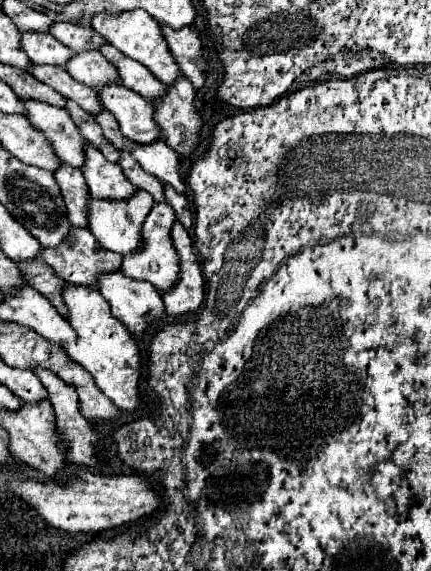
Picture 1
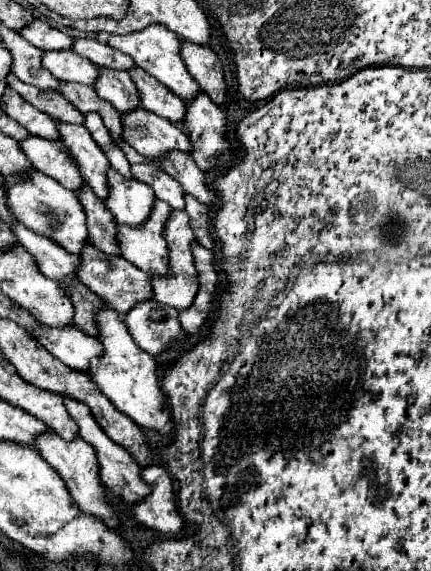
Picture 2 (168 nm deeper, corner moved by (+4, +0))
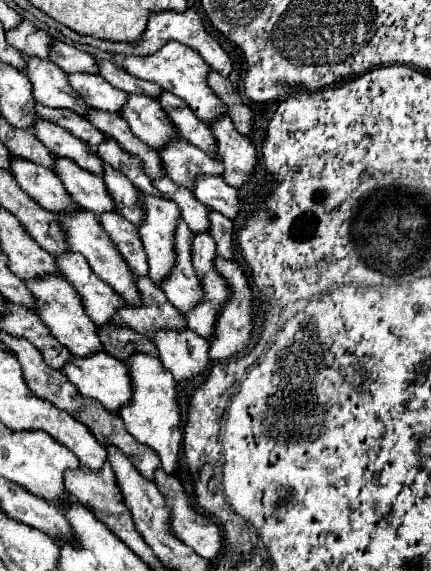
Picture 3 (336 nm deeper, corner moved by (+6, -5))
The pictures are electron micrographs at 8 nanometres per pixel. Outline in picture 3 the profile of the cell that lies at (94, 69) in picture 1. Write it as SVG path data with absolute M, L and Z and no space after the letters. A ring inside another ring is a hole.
M128 95L128 103L124 103L124 111L120 115L126 119L134 135L152 149L162 149L168 139L178 137L160 103L156 99L148 99L148 95Z

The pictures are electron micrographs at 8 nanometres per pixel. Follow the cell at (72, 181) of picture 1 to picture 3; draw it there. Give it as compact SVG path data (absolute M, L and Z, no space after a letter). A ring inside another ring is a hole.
M106 211L104 215L98 215L98 221L100 221L100 227L112 239L112 243L116 245L118 253L122 255L122 259L126 261L130 271L134 275L146 275L148 263L146 263L144 247L140 245L138 229L114 211Z

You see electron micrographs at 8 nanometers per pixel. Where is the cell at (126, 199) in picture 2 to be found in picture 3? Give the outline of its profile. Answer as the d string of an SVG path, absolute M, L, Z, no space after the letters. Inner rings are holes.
M138 193L138 201L144 209L144 221L138 225L138 235L148 255L148 275L158 285L174 265L172 239L180 209L170 199L144 193Z

